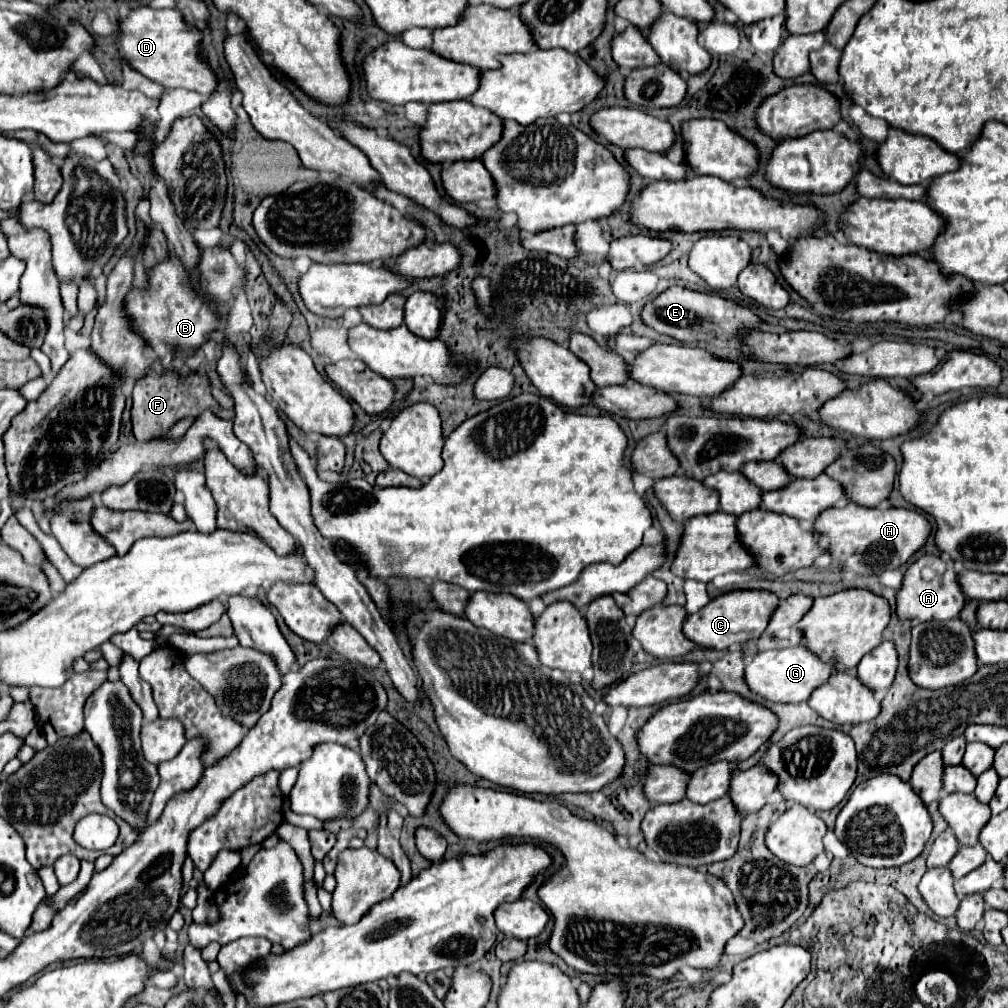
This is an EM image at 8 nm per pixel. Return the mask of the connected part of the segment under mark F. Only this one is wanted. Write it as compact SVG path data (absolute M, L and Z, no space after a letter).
M164 372L162 376L148 374L144 380L136 382L134 392L132 392L132 400L134 400L134 406L132 406L132 426L134 426L134 430L132 432L134 432L138 442L148 442L148 440L160 438L180 418L186 418L186 416L196 418L204 410L212 410L214 414L220 414L224 420L232 420L234 418L234 410L222 408L212 398L208 380L200 378L200 376L192 376L192 378L180 380L178 376L174 376L170 372Z

